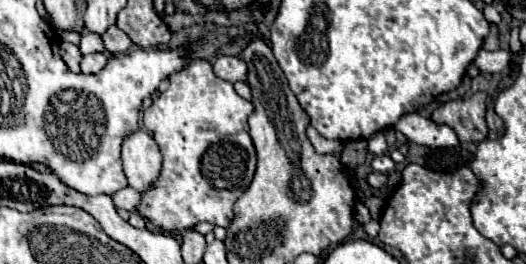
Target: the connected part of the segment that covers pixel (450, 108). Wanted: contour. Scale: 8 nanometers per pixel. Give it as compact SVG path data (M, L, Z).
M476 92L468 100L452 100L432 112L432 120L454 128L460 142L480 142L488 136L484 110L486 94Z

